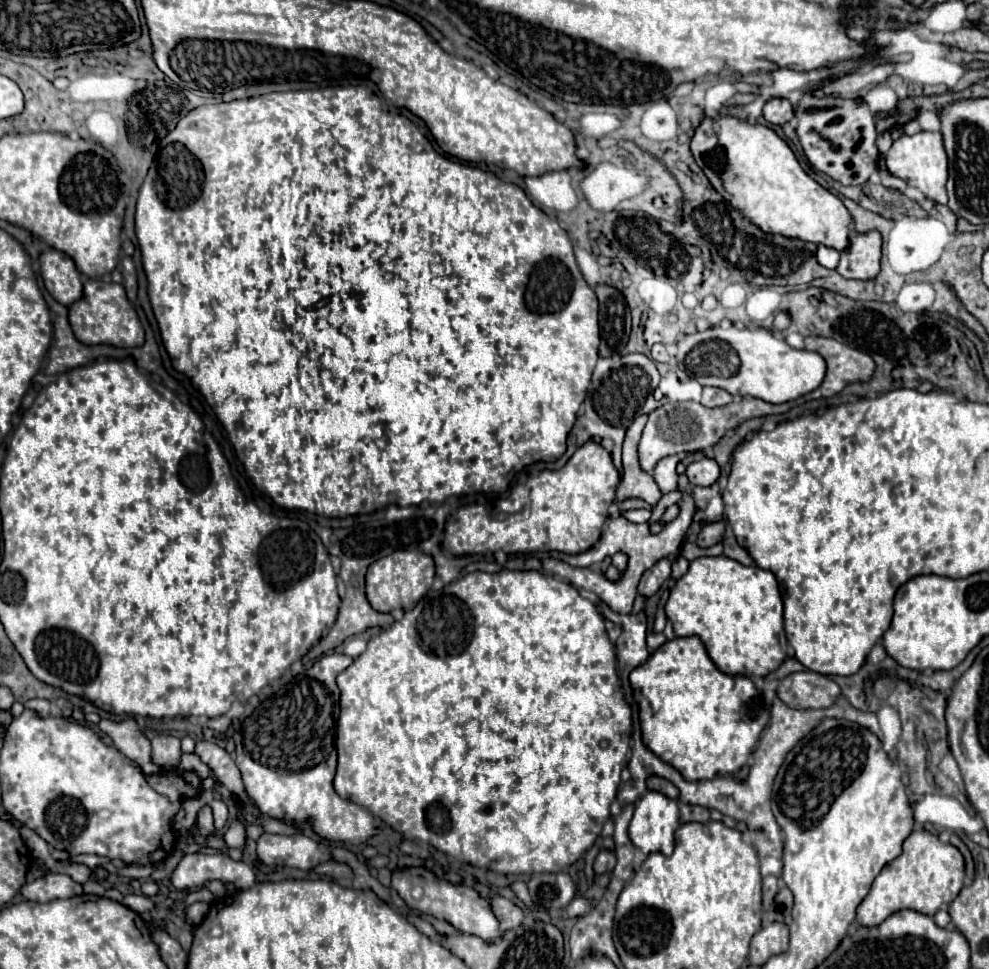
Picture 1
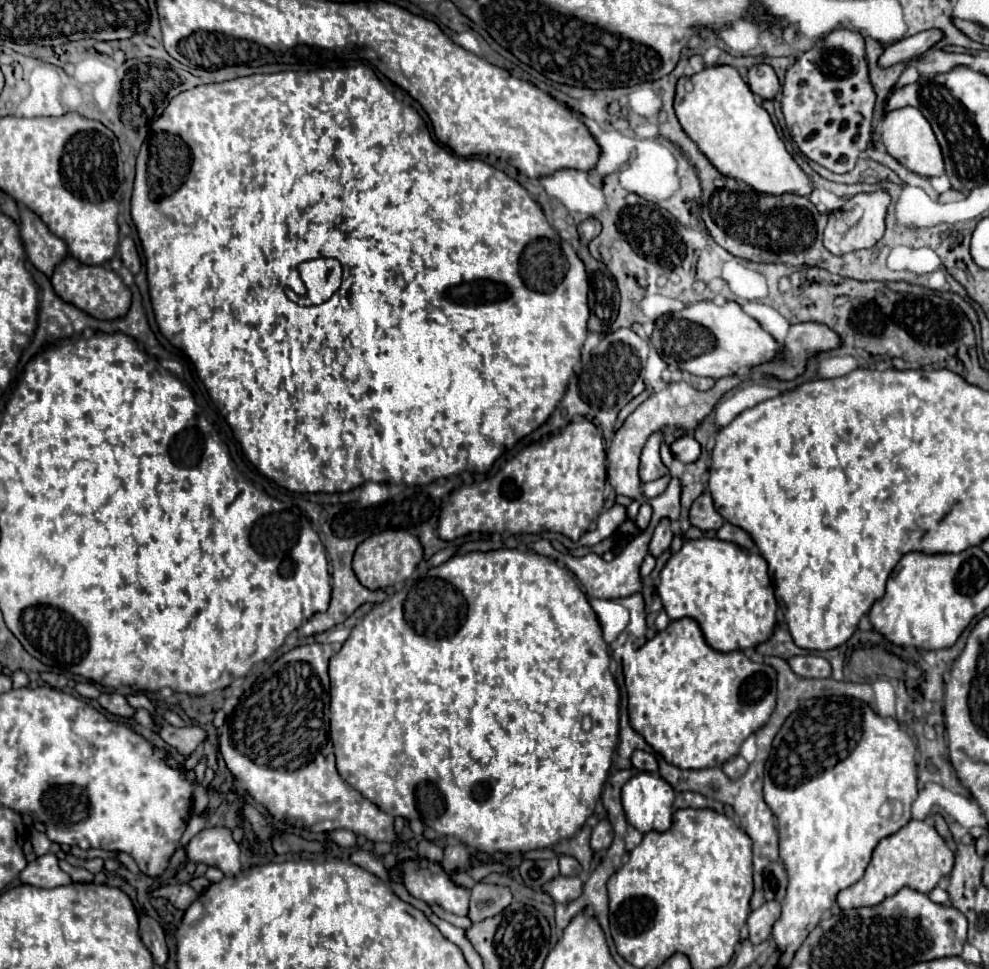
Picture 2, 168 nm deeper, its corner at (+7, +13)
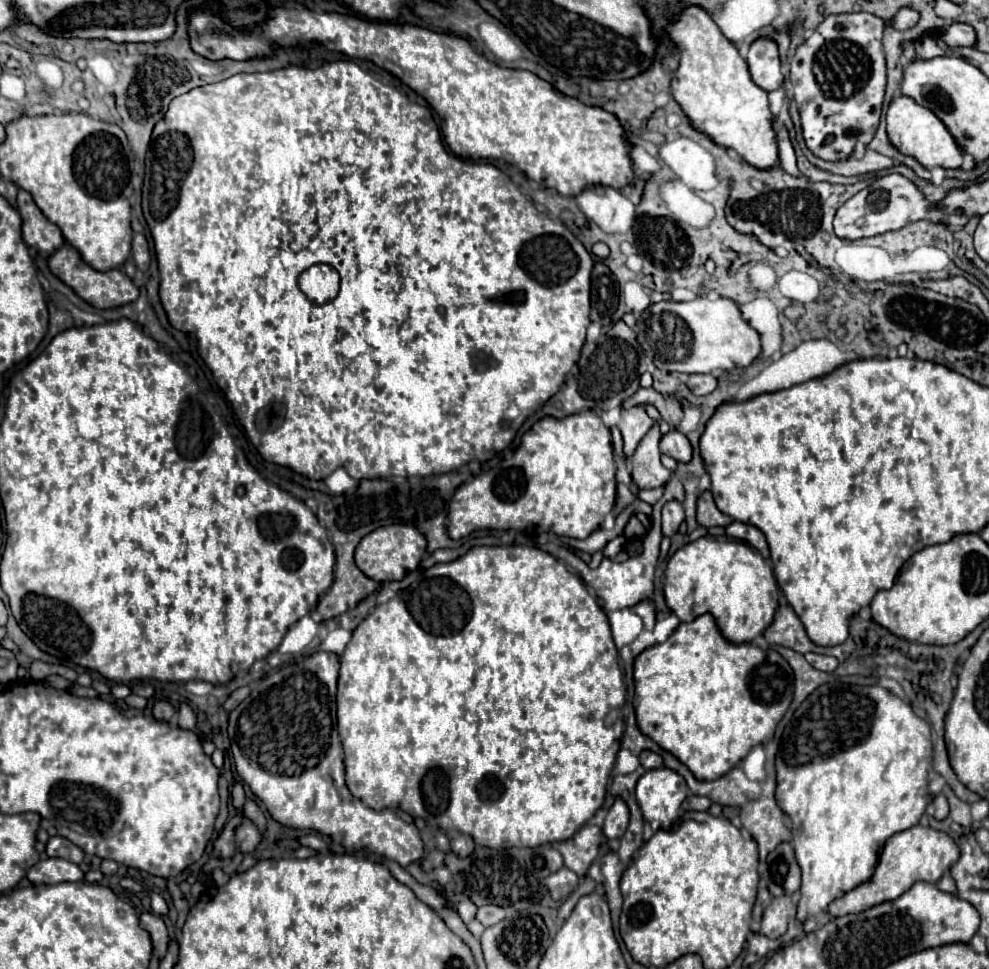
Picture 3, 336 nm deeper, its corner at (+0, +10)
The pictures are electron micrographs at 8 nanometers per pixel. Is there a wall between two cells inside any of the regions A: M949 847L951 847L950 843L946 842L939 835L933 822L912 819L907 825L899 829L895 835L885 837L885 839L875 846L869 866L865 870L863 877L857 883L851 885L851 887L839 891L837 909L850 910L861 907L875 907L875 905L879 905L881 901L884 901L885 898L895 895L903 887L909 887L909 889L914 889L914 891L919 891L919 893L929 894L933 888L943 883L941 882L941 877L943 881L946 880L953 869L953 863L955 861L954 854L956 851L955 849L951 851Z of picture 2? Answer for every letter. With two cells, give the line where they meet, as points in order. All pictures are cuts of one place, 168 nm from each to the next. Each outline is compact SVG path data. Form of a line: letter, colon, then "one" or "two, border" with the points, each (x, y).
A: one

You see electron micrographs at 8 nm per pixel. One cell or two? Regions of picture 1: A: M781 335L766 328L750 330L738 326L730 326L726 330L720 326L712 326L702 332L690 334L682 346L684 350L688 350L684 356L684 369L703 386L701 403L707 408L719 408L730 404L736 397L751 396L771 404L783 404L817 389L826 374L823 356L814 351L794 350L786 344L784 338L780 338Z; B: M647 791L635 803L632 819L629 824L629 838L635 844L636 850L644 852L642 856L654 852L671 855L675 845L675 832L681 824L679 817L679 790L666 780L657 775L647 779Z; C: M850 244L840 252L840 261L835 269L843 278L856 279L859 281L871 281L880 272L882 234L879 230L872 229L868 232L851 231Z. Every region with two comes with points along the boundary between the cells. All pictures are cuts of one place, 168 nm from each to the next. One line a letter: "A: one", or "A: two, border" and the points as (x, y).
A: two, border (703, 387), (721, 387), (735, 397)
B: two, border (647, 789), (661, 791), (672, 799), (677, 800)
C: one

